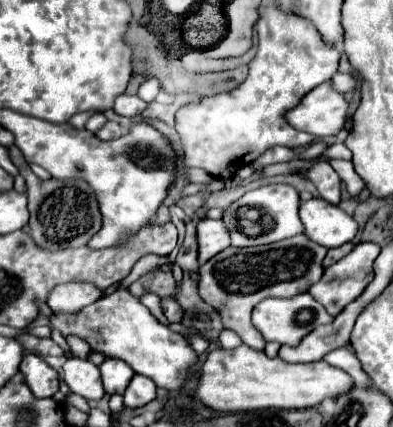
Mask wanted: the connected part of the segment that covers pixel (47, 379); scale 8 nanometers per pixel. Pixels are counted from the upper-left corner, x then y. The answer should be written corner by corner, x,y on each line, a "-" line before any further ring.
25,355
21,361
21,373
35,397
53,397
59,391
59,377
53,367
35,355

